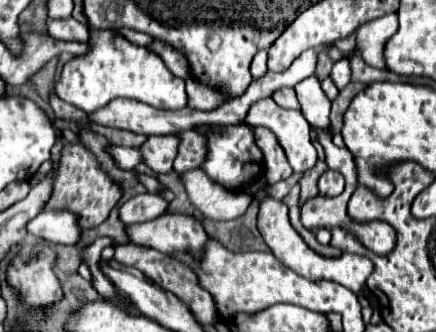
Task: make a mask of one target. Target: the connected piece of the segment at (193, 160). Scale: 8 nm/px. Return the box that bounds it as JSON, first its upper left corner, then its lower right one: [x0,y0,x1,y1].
[174,130,206,172]

